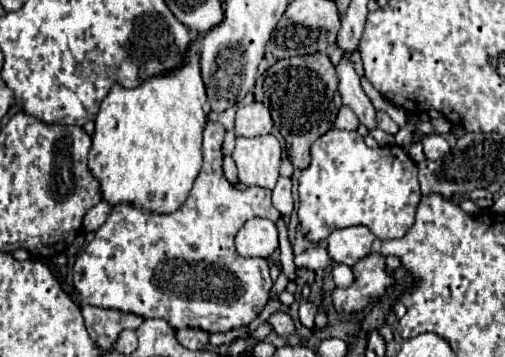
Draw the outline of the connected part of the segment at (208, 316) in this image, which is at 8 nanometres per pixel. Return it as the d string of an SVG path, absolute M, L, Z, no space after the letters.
M211 120L207 122L205 132L203 132L203 166L201 166L195 182L193 182L193 188L191 188L187 200L175 212L171 212L171 214L153 214L149 210L131 206L131 204L117 204L111 210L111 214L105 220L105 224L95 232L95 240L91 240L87 244L87 248L77 256L75 266L73 266L73 284L75 284L75 290L81 294L81 304L91 304L91 306L99 306L99 308L113 308L113 310L121 310L121 312L131 312L131 314L137 314L141 318L163 318L175 330L201 328L205 332L227 332L227 330L233 330L233 328L239 328L239 326L247 326L259 316L259 312L265 308L265 304L269 300L269 290L273 286L273 280L269 276L269 264L267 264L267 259L258 257L243 258L243 256L239 256L235 252L235 242L233 240L235 240L235 234L237 234L239 226L243 226L243 222L247 222L249 218L261 216L261 218L269 218L269 220L279 220L281 214L271 204L271 190L255 186L253 188L253 196L247 196L249 190L241 192L241 190L237 190L235 186L231 186L227 182L227 178L223 176L223 168L221 168L221 158L224 157L221 154L221 142L223 142L224 136L225 128L221 124L211 122Z

